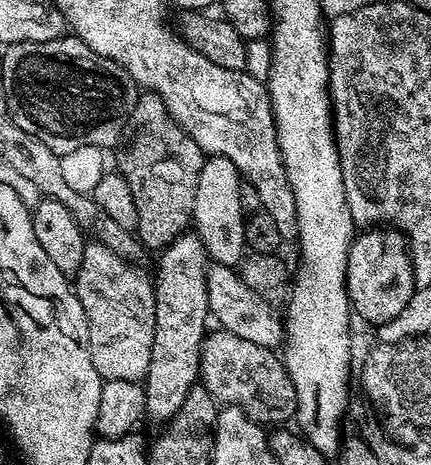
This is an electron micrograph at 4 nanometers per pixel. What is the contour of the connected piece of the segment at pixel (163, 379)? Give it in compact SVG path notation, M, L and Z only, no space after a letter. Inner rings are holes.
M186 234L175 238L175 242L171 242L166 248L160 253L161 261L157 264L157 280L155 276L155 295L157 301L155 302L155 342L151 346L151 366L147 370L145 379L143 381L145 385L145 414L146 417L151 421L161 420L160 422L168 422L173 419L175 414L179 414L179 406L183 406L183 402L187 402L187 394L191 394L193 388L198 387L199 377L201 375L201 343L205 341L207 335L207 327L205 323L210 323L211 317L209 314L209 303L207 302L207 282L205 281L205 270L209 267L211 260L206 255L205 247L200 237L196 234Z

